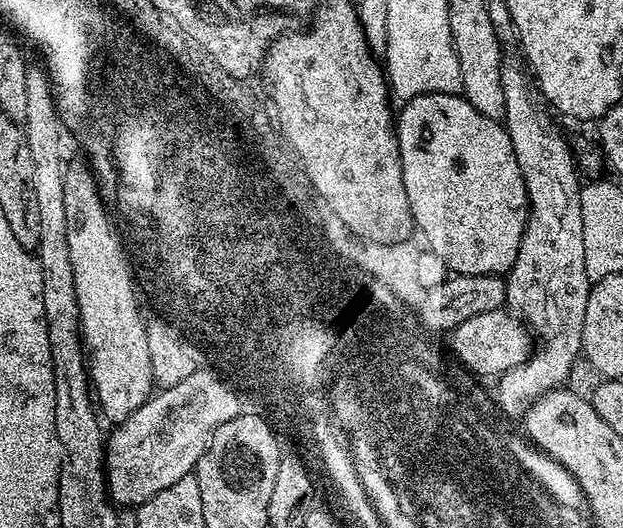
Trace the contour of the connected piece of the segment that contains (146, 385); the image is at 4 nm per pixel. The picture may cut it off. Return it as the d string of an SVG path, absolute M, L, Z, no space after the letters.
M89 164L65 166L64 175L64 216L68 218L68 253L74 253L72 275L76 279L76 299L78 314L82 320L82 340L88 350L88 368L92 382L92 393L96 398L101 416L110 423L121 423L132 415L155 392L152 375L152 358L148 355L147 318L134 309L134 297L130 297L130 277L126 270L126 261L122 261L122 249L106 225L106 213L98 205L98 196L94 190L94 181L90 181L94 172Z

